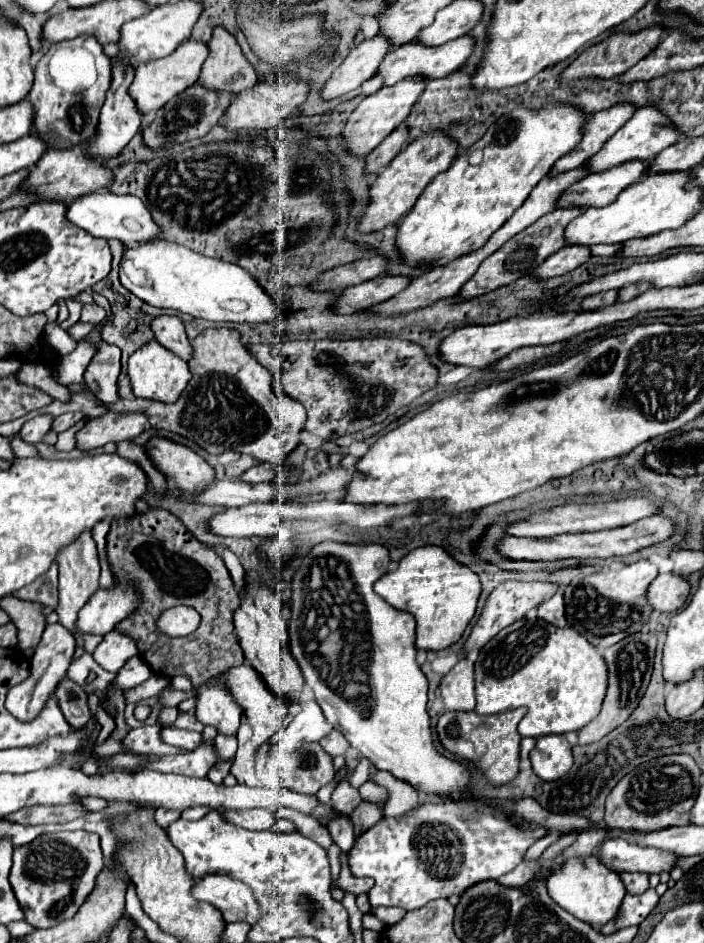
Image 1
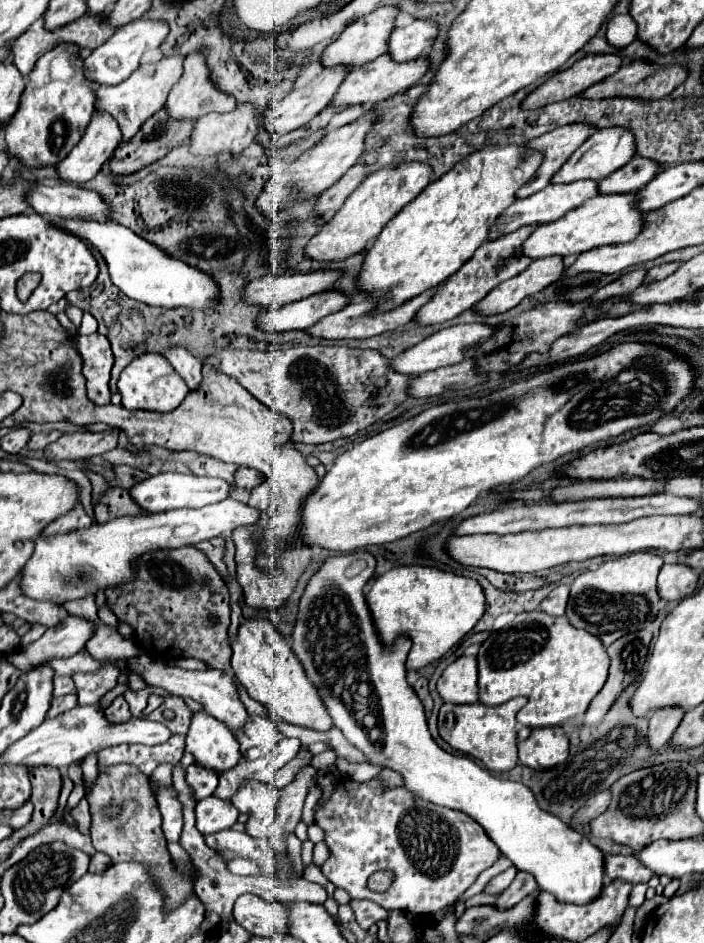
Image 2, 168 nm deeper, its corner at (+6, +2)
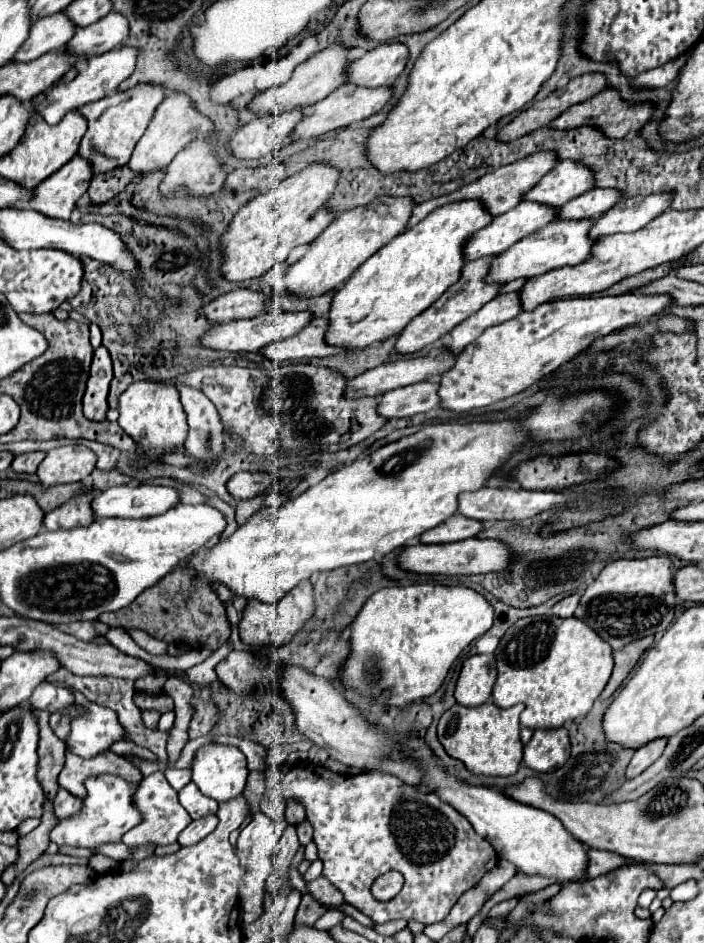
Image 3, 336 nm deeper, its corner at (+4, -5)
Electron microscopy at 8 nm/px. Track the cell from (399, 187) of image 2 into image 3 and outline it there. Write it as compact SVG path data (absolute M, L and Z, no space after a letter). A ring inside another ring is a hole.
M377 196L371 204L367 206L355 206L355 208L349 208L345 212L341 212L313 242L311 242L311 248L309 252L299 260L295 262L287 274L285 274L285 290L293 292L293 294L299 294L299 296L319 296L319 294L325 294L329 290L339 290L341 284L369 258L373 256L381 246L385 246L391 238L395 238L397 234L401 234L405 228L407 228L407 222L411 218L411 212L415 208L415 202L409 198L409 196L403 196L403 198L395 198L395 196Z

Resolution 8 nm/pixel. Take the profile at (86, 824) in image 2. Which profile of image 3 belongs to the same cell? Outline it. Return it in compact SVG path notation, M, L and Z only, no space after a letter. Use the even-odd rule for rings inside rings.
M122 842L103 844L96 848L95 851L99 854L109 856L117 862L126 861L131 857L131 849L127 848L127 845Z

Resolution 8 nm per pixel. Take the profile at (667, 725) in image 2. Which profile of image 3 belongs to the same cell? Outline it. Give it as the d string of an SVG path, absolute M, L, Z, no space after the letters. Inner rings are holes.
M659 738L657 742L647 742L645 746L641 746L637 752L635 752L635 756L633 756L633 760L629 762L629 766L627 766L627 778L635 778L637 774L641 774L647 766L651 766L661 754L663 754L663 750L665 750L665 746L667 746L667 738Z

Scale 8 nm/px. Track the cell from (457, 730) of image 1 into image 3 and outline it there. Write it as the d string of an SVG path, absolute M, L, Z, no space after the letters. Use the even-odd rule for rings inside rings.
M455 704L439 720L439 742L449 756L461 760L473 774L513 776L523 756L523 744L519 740L519 714L523 708L525 706L521 704L507 710L497 708L495 704L483 704L477 708L465 708Z

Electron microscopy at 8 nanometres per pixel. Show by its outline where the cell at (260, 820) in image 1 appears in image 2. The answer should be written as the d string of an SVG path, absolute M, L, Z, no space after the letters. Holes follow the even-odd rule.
M203 799L203 803L195 805L195 827L199 833L209 835L223 829L231 829L231 825L237 821L239 811L221 799Z

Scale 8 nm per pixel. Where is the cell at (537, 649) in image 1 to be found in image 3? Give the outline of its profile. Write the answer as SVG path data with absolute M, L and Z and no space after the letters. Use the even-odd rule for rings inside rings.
M521 618L499 640L495 650L497 680L491 700L499 708L525 704L521 726L531 730L561 728L565 722L585 716L603 692L611 670L611 646L577 618Z

